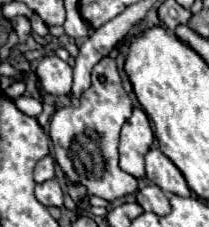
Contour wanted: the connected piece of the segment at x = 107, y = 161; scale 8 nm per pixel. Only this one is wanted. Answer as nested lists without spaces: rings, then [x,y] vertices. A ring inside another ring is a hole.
[[[107,56],[93,66],[91,86],[79,96],[79,106],[59,108],[51,118],[49,136],[53,140],[55,158],[69,180],[75,180],[77,176],[77,180],[87,186],[89,196],[101,196],[111,202],[137,190],[137,180],[117,164],[119,130],[131,116],[131,110],[133,106],[123,90],[115,60]]]

